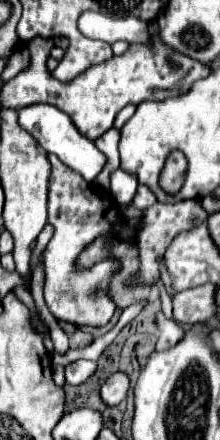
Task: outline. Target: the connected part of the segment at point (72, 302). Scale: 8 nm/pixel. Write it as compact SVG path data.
M49 156L51 180L49 180L49 222L55 226L55 234L45 248L45 302L49 312L61 320L77 326L103 328L115 312L115 304L105 296L111 274L117 270L117 262L111 258L95 264L91 270L75 272L73 264L79 252L93 242L99 234L115 234L119 230L119 208L111 202L111 194L85 182L77 172L67 168L57 156Z

